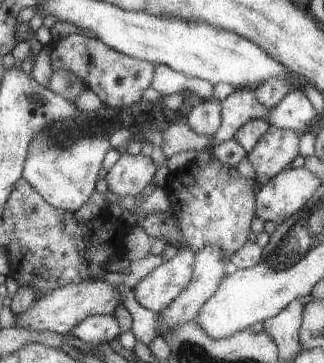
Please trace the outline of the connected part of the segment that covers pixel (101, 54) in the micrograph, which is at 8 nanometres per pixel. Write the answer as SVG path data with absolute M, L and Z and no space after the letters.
M72 34L53 40L51 59L55 71L68 69L82 77L88 88L92 88L104 100L106 105L114 108L131 108L141 101L142 94L152 83L155 66L146 60L130 57L106 45L100 38L90 38L82 34Z

